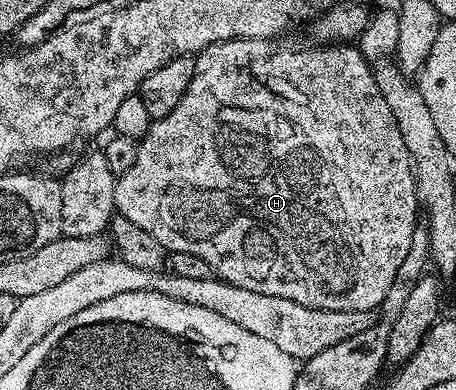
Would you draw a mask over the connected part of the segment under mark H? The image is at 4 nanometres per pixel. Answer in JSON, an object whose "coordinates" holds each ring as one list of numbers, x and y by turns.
{"coordinates":[[238,38,228,42,209,44,200,54,194,55,195,67,193,68,193,80,189,80,189,88,185,90,185,96,181,96,181,104,169,112,169,116,156,118,151,122,148,132,139,142,137,148,137,160,133,160,129,172,118,175,115,180,115,210,124,219,132,221,138,228,149,232,154,239,159,240,167,252,193,253,201,256,212,271,224,282,235,285,237,288,245,288,250,292,264,293,265,296,285,297,286,300,296,301,297,304,311,306,313,309,373,309,382,307,386,300,399,269,407,262,411,254,411,237,415,234,415,210,417,214,417,199,415,196,415,169,411,166,409,148,405,148,405,140,401,140,401,132,397,129,397,120,393,120,393,112,389,112,389,104,385,104,385,96,377,92,377,80,372,63,367,62,361,56,358,45,355,44,314,44,315,46,287,46,284,50,275,50,276,43,266,38]]}

